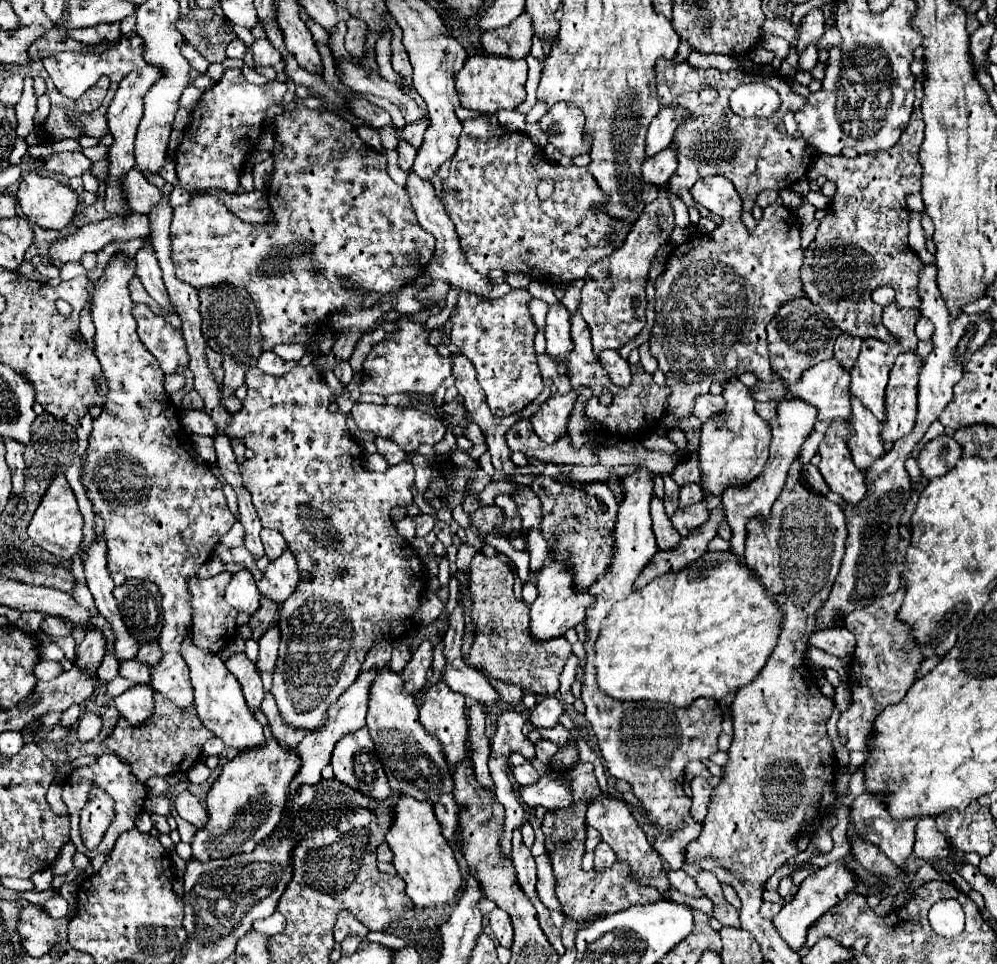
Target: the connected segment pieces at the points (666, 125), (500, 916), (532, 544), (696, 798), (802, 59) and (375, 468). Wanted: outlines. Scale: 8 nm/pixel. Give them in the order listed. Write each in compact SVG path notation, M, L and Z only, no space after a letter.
M661 108L657 118L651 122L647 130L647 140L645 140L645 156L651 158L665 150L671 144L671 138L679 126L687 118L685 108Z
M495 908L489 914L489 926L491 926L497 942L503 948L511 948L511 944L513 944L513 926L509 922L509 914L505 914L501 908Z
M531 530L525 540L527 540L529 558L531 558L529 560L529 572L537 572L545 564L547 556L549 556L549 546L543 540L543 534L539 530Z
M697 776L691 782L691 792L693 792L691 794L691 800L693 800L691 814L693 814L695 820L703 820L705 814L707 814L707 808L711 804L711 798L713 798L713 788L711 788L707 778Z
M815 43L810 44L798 59L800 70L810 71L818 62L818 50Z
M375 452L375 454L367 454L365 456L365 468L369 472L385 472L389 468L389 464L387 464L387 460L381 454Z

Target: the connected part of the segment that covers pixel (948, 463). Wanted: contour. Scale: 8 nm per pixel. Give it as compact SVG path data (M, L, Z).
M943 434L923 446L923 450L917 456L917 464L921 476L931 480L947 474L957 464L959 458L961 458L961 446L957 446L953 438Z

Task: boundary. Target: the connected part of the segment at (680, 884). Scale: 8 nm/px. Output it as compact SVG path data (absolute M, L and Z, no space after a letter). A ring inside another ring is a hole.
M669 870L667 876L669 876L671 886L677 888L679 892L683 892L687 896L703 896L703 892L699 890L697 882L687 872L683 872L683 870Z

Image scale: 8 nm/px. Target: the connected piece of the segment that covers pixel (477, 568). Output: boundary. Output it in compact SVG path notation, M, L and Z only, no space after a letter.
M479 552L471 561L469 578L469 592L473 602L471 610L477 634L465 662L469 666L485 668L501 682L521 686L523 692L555 696L559 690L559 676L563 666L573 654L571 644L563 636L549 642L533 642L533 638L529 638L529 608L515 600L513 572L501 558L487 558Z

